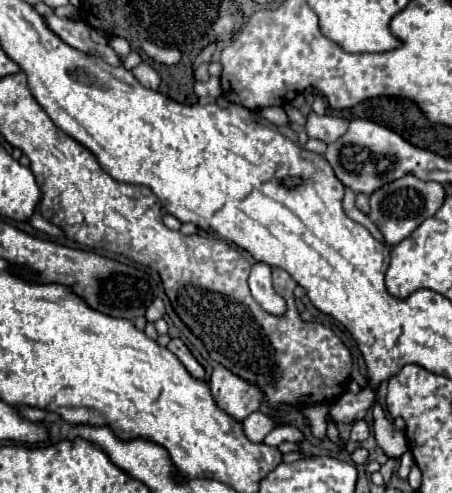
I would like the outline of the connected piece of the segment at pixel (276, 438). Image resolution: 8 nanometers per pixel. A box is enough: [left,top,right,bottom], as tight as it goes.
[265,426,303,446]

